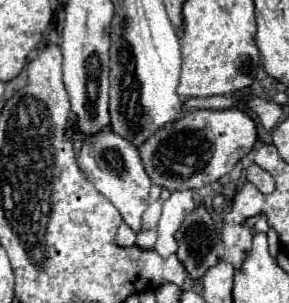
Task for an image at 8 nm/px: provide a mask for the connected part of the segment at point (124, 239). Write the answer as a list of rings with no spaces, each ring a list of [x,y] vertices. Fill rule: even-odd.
[[[122,223],[120,229],[118,229],[118,243],[120,245],[134,245],[136,243],[136,233],[132,231],[130,225]]]

